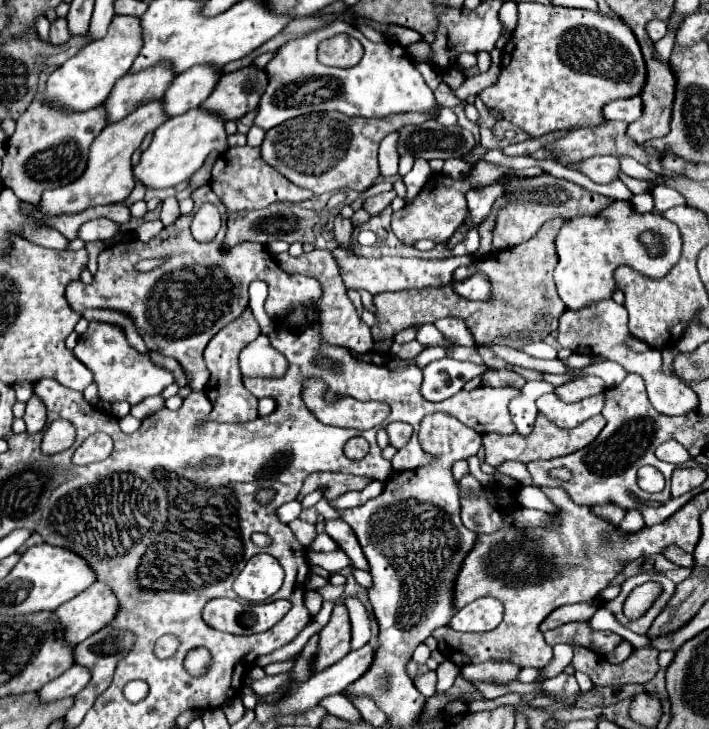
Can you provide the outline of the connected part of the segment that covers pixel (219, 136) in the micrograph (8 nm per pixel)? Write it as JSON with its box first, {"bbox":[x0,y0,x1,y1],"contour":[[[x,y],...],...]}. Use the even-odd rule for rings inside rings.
{"bbox":[134,109,228,189],"contour":[[[190,109],[184,115],[176,115],[162,123],[154,131],[154,139],[150,147],[142,153],[140,161],[134,165],[134,177],[146,187],[146,189],[164,189],[174,187],[182,181],[188,181],[194,171],[198,171],[208,157],[210,151],[224,153],[228,149],[226,145],[226,131],[224,121],[208,111],[202,109]]]}

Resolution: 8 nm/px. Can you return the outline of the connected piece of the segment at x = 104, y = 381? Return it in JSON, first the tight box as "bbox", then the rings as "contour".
{"bbox":[74,323,174,405],"contour":[[[92,323],[88,333],[80,335],[78,345],[74,347],[74,355],[94,373],[94,381],[100,389],[100,401],[128,401],[130,405],[136,405],[150,395],[160,395],[160,391],[166,385],[174,383],[170,371],[156,367],[148,355],[142,355],[136,349],[132,349],[124,333],[114,325]]]}

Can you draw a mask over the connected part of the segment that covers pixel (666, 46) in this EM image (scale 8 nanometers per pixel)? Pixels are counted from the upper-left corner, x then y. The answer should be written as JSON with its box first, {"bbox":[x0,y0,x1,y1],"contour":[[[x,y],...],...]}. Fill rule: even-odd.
{"bbox":[654,31,676,63],"contour":[[[676,31],[668,33],[666,37],[662,37],[660,41],[654,43],[654,49],[656,49],[656,53],[658,53],[658,57],[660,57],[662,63],[668,63],[670,55],[672,55],[672,49],[674,49],[674,35],[676,35]]]}

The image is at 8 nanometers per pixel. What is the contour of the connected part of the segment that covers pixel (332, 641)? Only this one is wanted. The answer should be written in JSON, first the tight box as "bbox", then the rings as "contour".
{"bbox":[312,605,350,673],"contour":[[[336,605],[328,625],[320,631],[318,651],[312,659],[312,673],[334,665],[350,651],[350,619],[344,605]]]}

